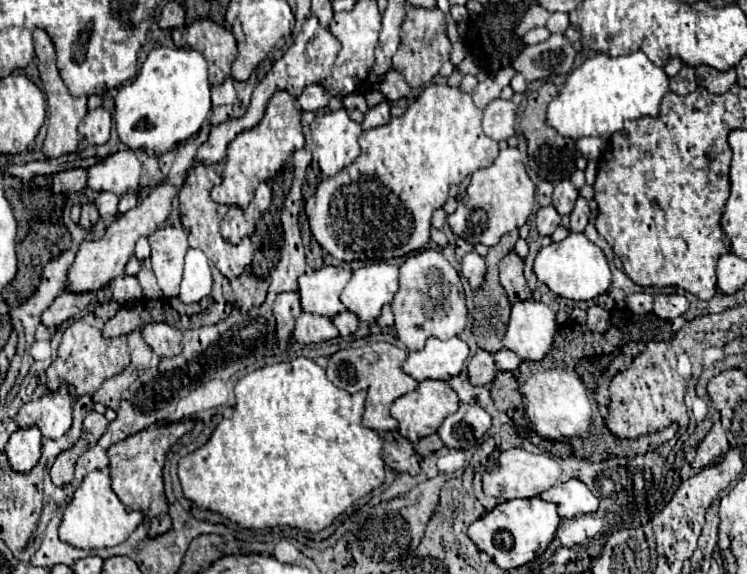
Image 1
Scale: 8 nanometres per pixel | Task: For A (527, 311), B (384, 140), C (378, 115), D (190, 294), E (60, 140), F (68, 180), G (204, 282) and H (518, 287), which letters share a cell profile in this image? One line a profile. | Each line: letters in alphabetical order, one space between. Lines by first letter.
A
B
C
D G
E
F
H

